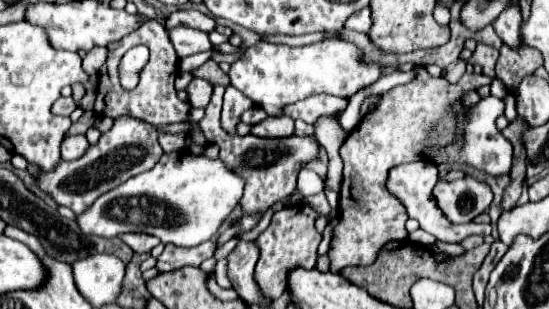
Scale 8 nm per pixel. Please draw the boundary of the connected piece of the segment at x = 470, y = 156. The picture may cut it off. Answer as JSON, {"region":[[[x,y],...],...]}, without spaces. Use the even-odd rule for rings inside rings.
{"region":[[[494,96],[482,98],[476,106],[464,106],[462,102],[454,102],[450,106],[450,112],[456,122],[456,136],[440,152],[432,152],[430,160],[436,166],[440,166],[440,164],[468,164],[476,170],[490,174],[490,176],[508,174],[512,168],[512,144],[496,128],[496,118],[502,114],[502,106],[504,106],[502,100],[498,100]]]}

